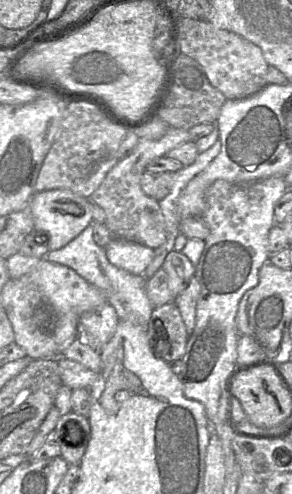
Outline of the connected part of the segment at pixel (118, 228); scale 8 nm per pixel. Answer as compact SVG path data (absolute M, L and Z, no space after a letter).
M169 127L160 139L140 140L134 152L127 158L120 160L107 173L101 185L91 194L89 199L105 211L105 225L112 237L139 242L154 250L164 244L167 237L165 217L159 202L142 190L140 180L151 161L166 156L170 150L188 141L191 141L188 130Z

